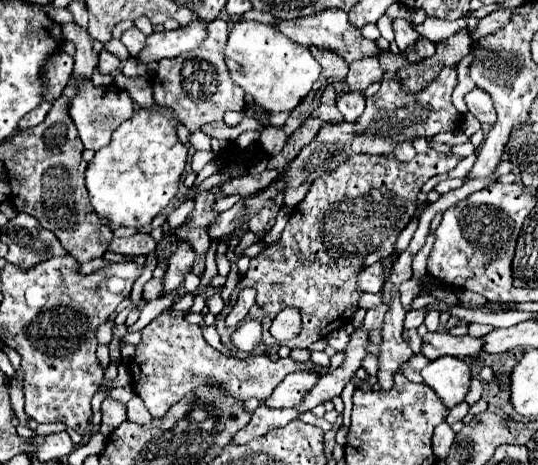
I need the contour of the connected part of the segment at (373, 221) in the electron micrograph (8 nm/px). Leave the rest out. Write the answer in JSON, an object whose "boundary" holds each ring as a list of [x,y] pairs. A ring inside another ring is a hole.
{"boundary":[[[433,149],[425,155],[415,155],[415,159],[407,163],[383,155],[357,155],[349,157],[335,171],[319,177],[307,197],[291,213],[281,241],[251,261],[251,271],[241,277],[231,295],[233,307],[241,289],[247,289],[249,283],[249,287],[257,291],[255,305],[245,317],[245,321],[257,319],[263,325],[263,343],[255,351],[265,355],[271,345],[279,345],[279,341],[271,337],[269,327],[275,315],[285,307],[297,307],[303,317],[299,335],[285,343],[291,349],[307,349],[331,331],[345,327],[351,319],[349,313],[359,309],[359,271],[393,255],[399,233],[417,211],[421,187],[431,177],[451,171],[459,161],[461,159],[451,153],[437,153]]]}

